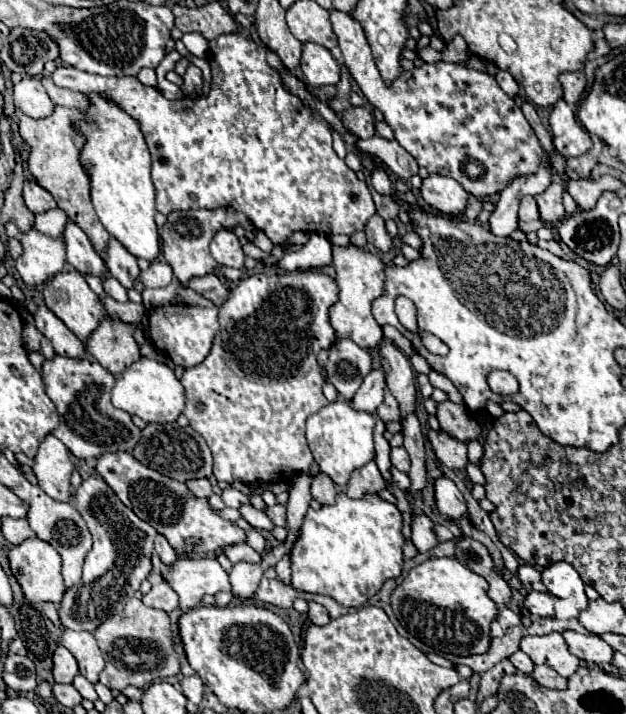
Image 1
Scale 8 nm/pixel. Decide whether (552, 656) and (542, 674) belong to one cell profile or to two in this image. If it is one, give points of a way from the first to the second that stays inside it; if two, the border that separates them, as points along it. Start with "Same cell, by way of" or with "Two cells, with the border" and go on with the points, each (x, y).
Two cells, with the border (535, 665), (549, 666), (550, 668), (553, 668), (556, 672), (558, 672), (560, 676), (563, 676), (564, 678), (568, 679)

